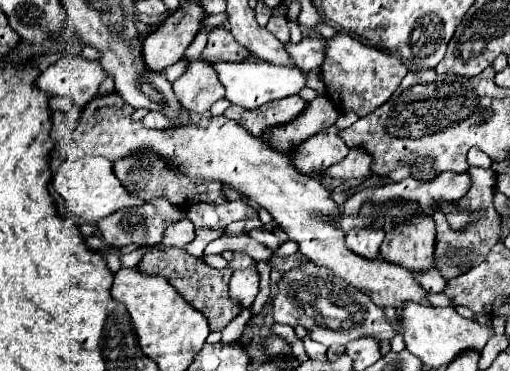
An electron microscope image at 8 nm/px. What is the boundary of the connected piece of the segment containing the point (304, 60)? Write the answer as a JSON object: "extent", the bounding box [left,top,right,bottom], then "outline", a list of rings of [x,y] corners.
{"extent":[287,37,327,69],"outline":[[[305,37],[299,45],[287,43],[287,53],[301,69],[319,69],[325,61],[327,41],[323,37]]]}

